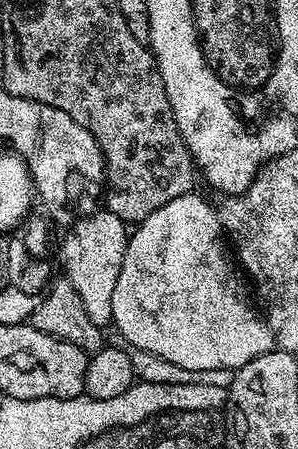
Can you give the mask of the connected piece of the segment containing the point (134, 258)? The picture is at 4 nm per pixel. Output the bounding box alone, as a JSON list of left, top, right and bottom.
[112,192,274,371]

